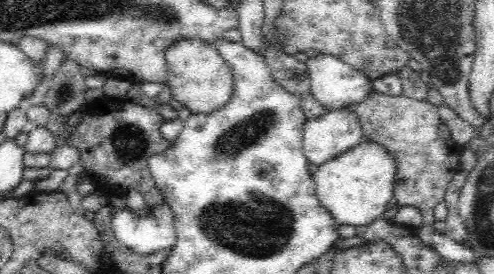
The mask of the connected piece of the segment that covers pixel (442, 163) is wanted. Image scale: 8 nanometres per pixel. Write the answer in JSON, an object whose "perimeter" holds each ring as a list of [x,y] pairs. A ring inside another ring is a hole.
{"perimeter":[[[374,91],[365,101],[357,105],[350,105],[352,112],[360,117],[364,138],[363,140],[373,140],[386,147],[397,162],[397,180],[394,189],[394,198],[399,207],[413,206],[417,208],[423,218],[422,225],[417,228],[417,236],[426,247],[431,247],[432,236],[437,232],[434,229],[434,210],[436,204],[444,201],[446,188],[454,178],[454,173],[460,169],[460,156],[463,152],[463,145],[458,145],[451,137],[450,129],[438,114],[438,109],[432,103],[411,99],[406,95],[388,96]]]}

